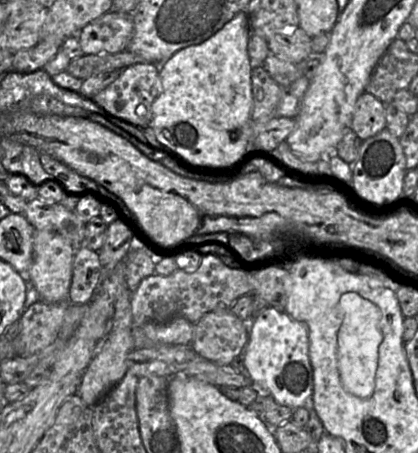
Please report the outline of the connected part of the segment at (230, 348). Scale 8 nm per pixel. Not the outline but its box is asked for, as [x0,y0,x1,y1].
[192,309,248,364]

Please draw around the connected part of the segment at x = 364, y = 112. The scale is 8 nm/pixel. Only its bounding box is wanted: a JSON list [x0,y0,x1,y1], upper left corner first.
[351,92,386,141]

